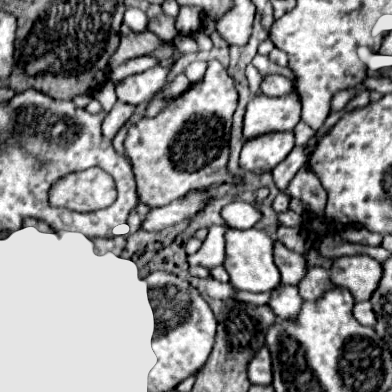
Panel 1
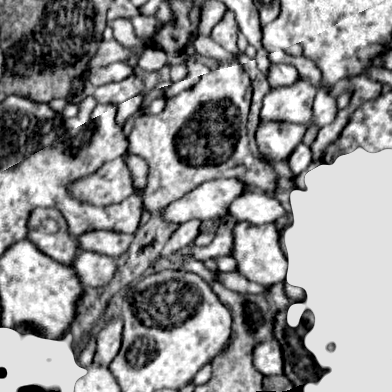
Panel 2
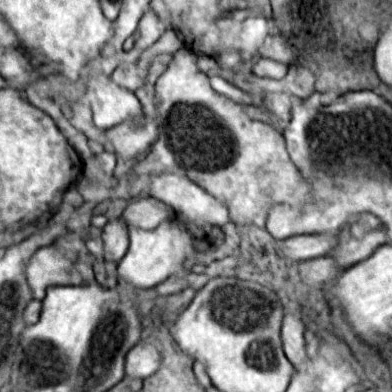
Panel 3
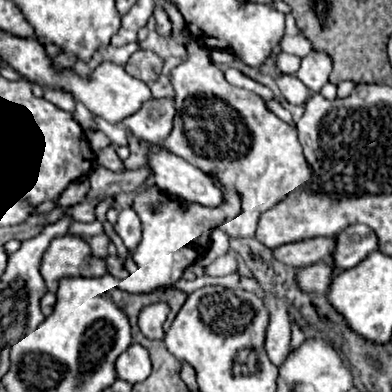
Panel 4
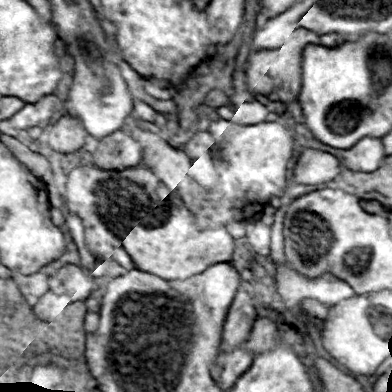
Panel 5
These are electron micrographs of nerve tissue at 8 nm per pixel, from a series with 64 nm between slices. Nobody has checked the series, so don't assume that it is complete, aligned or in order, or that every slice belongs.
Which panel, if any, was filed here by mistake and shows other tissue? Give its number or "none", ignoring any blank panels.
none

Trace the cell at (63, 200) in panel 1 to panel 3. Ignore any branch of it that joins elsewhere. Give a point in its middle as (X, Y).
(203, 137)

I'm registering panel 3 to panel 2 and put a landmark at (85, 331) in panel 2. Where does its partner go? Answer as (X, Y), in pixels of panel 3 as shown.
(320, 337)

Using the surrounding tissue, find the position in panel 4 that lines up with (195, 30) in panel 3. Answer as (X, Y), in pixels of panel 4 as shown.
(207, 23)

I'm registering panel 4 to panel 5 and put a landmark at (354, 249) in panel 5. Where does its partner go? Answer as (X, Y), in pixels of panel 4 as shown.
(232, 358)

